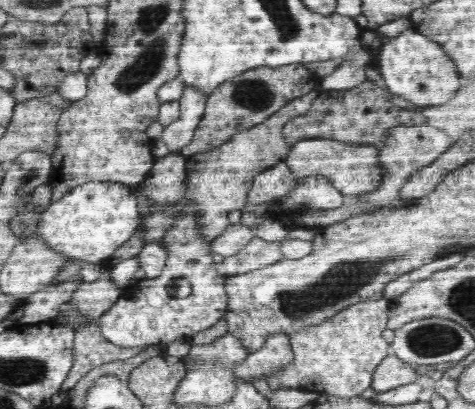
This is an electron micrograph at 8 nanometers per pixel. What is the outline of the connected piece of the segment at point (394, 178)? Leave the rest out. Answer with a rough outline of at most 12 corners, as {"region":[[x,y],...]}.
{"region":[[430,124],[389,128],[371,193],[344,204],[388,204],[454,142]]}

